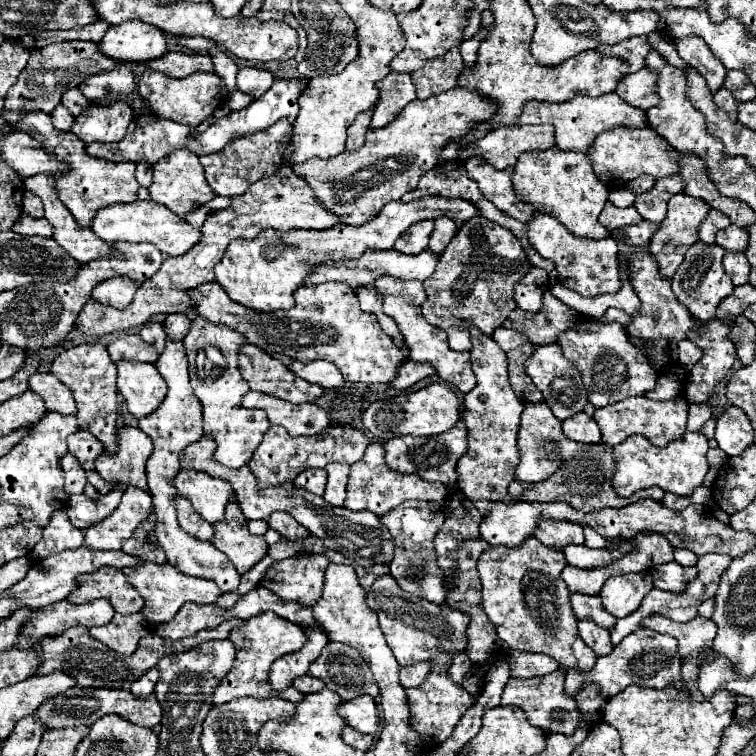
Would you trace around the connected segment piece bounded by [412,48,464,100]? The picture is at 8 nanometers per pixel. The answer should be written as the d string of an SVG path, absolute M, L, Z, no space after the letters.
M454 48L450 50L442 60L430 60L420 68L418 72L412 74L412 82L416 86L416 96L420 100L426 100L430 96L448 92L456 88L460 70L464 68L460 50Z

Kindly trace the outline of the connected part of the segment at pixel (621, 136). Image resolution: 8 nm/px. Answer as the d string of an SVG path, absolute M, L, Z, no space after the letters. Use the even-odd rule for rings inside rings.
M614 128L610 132L602 132L592 150L588 152L588 158L594 166L596 176L612 190L620 188L626 182L638 178L640 174L650 174L654 178L664 178L680 172L680 152L674 150L660 134L656 134L652 128Z

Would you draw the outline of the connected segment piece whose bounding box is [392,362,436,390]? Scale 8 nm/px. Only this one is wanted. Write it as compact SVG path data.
M406 362L400 366L400 372L396 376L396 380L392 382L394 388L398 390L404 390L404 388L410 388L412 384L416 384L418 380L426 378L426 376L432 376L436 374L434 368L430 364L422 364L422 362Z

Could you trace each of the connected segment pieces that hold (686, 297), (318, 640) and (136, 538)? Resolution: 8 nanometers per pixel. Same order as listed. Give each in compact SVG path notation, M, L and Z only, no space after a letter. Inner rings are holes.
M696 242L696 246L692 246L692 250L688 250L684 262L678 266L674 278L672 278L672 290L676 294L676 298L700 320L700 322L708 322L714 318L716 306L722 298L726 298L728 294L732 294L734 284L728 278L728 274L722 268L722 258L724 258L724 250L716 244L708 246L704 242Z
M303 627L303 630L308 636L304 646L292 654L280 656L270 668L270 684L278 692L292 686L294 678L308 674L308 666L320 656L320 650L328 644L328 636L320 628Z
M152 508L152 514L148 514L148 522L144 522L144 526L140 526L140 530L136 530L136 534L132 538L128 538L128 542L124 542L124 552L144 558L148 562L158 562L164 564L168 558L166 554L160 550L160 544L156 542L156 514Z

